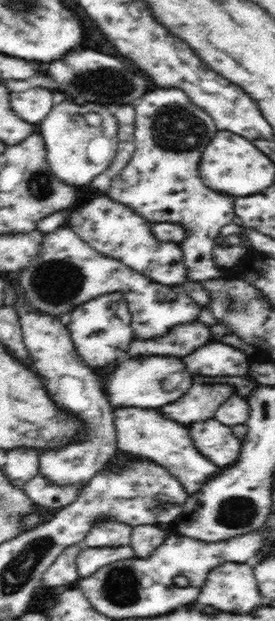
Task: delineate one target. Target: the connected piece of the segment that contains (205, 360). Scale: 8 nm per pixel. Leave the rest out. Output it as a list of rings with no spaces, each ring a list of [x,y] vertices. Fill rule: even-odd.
[[[211,341],[181,360],[195,376],[245,376],[251,357],[243,350]]]

